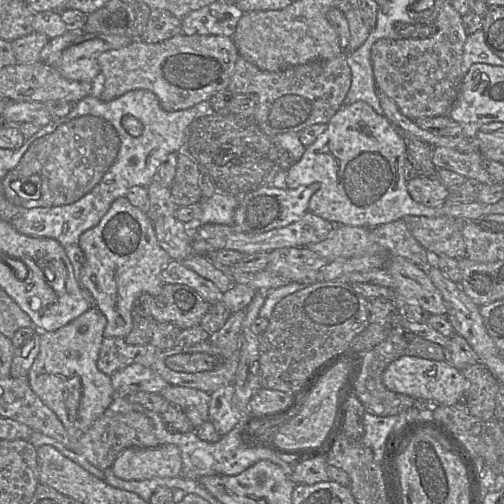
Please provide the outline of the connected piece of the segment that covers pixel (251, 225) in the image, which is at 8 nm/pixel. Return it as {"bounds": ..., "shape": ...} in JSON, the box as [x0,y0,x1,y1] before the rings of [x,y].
{"bounds":[233,182,320,234],"shape":[[[314,182],[308,186],[299,186],[296,189],[269,187],[249,192],[235,210],[233,226],[238,231],[252,234],[286,227],[300,220],[308,212],[309,200],[319,188],[320,184]]]}

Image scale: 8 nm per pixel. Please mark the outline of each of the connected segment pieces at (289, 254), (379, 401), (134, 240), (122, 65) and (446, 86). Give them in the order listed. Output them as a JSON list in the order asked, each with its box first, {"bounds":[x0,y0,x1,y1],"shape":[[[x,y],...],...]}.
[{"bounds":[267,248,327,282],"shape":[[[279,248],[269,252],[267,271],[288,279],[291,282],[303,281],[309,273],[325,266],[327,259],[308,249]]]},{"bounds":[356,330,415,417],"shape":[[[390,330],[388,337],[375,347],[359,352],[356,355],[357,382],[356,395],[364,407],[364,411],[378,417],[398,415],[414,405],[415,399],[410,396],[389,391],[382,384],[381,377],[386,367],[404,355],[407,347],[405,335],[401,330]]]},{"bounds":[78,197,170,338],"shape":[[[127,197],[116,199],[101,221],[85,231],[78,246],[84,253],[84,264],[79,274],[79,282],[92,296],[93,305],[107,318],[104,338],[125,338],[132,329],[132,309],[143,293],[158,296],[161,293],[161,272],[170,262],[169,254],[158,244],[153,225],[146,213],[133,206]]]},{"bounds":[98,34,239,110],"shape":[[[179,34],[154,44],[134,39],[123,48],[105,51],[98,56],[99,99],[108,102],[129,91],[145,89],[156,95],[163,110],[185,110],[227,89],[239,57],[232,37]]]},{"bounds":[371,2,467,120],"shape":[[[445,2],[435,19],[437,31],[432,37],[380,39],[371,49],[378,91],[390,97],[411,120],[446,115],[457,99],[465,75],[462,59],[467,40],[461,17],[450,2]]]}]

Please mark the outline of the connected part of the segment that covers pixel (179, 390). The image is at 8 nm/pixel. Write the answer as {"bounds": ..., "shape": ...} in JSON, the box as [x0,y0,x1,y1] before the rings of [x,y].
{"bounds":[160,385,211,429],"shape":[[[168,385],[160,395],[167,402],[179,405],[194,429],[209,420],[211,394],[195,388]]]}

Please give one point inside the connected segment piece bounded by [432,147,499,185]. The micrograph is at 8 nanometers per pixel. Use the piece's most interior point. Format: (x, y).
(468, 164)

